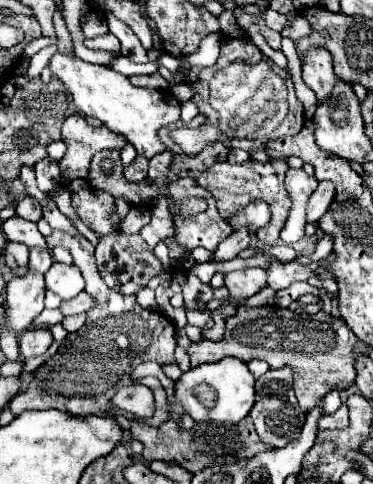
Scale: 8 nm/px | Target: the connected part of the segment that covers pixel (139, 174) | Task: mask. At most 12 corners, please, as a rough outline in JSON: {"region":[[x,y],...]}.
{"region":[[136,156],[124,166],[130,182],[142,182],[148,176],[148,160]]}

